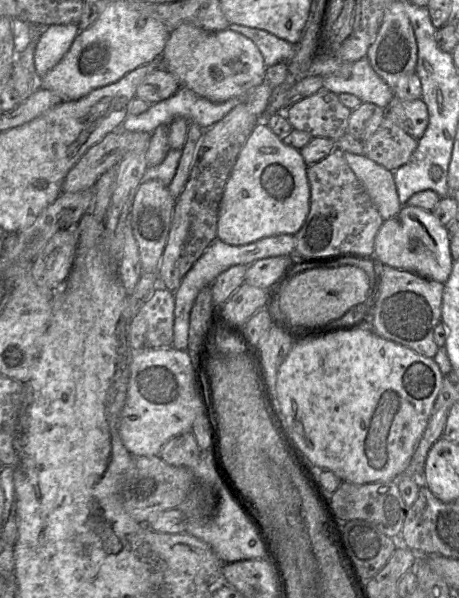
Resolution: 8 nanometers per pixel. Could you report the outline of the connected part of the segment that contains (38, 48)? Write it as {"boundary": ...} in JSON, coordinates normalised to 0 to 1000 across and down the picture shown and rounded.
{"boundary":[[[122,40],[94,47],[94,55],[76,67],[74,109],[81,124],[94,130],[142,94],[161,65],[172,57],[168,40]]]}

